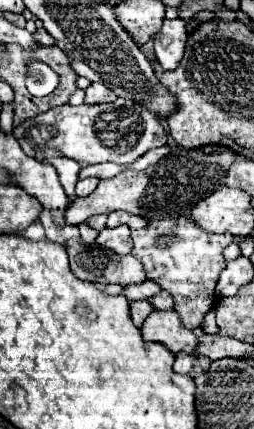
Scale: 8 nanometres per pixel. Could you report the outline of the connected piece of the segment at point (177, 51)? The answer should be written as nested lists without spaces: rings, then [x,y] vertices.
[[[180,18],[164,20],[160,32],[154,36],[154,52],[164,70],[176,70],[186,48],[188,28]]]

